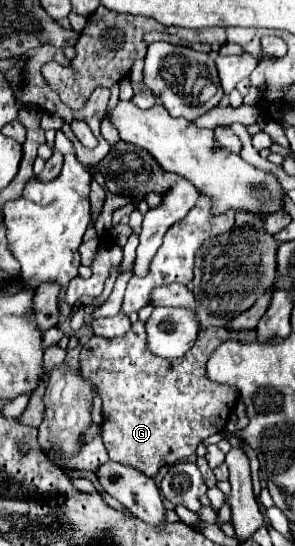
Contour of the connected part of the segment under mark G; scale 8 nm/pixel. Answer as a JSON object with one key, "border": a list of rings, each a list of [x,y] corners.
{"border":[[[143,321],[133,323],[129,333],[117,339],[91,337],[81,349],[79,369],[101,395],[101,437],[109,459],[155,477],[161,465],[191,457],[201,441],[223,431],[239,399],[239,391],[237,387],[209,381],[205,363],[221,343],[231,339],[251,341],[255,335],[255,331],[233,331],[227,327],[203,329],[197,343],[179,359],[161,359],[147,349]]]}

